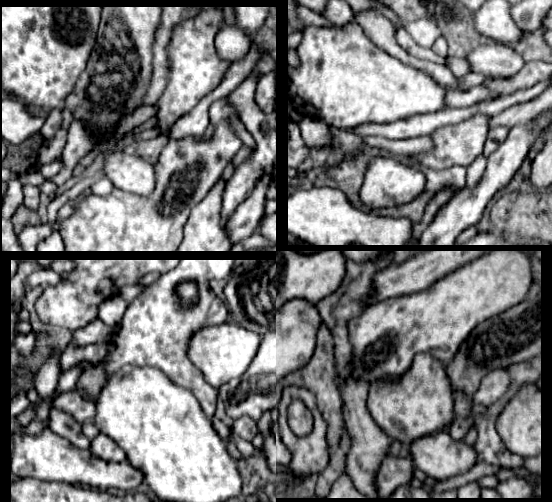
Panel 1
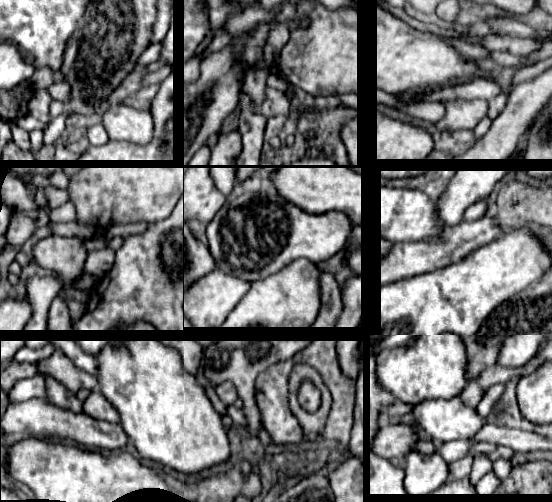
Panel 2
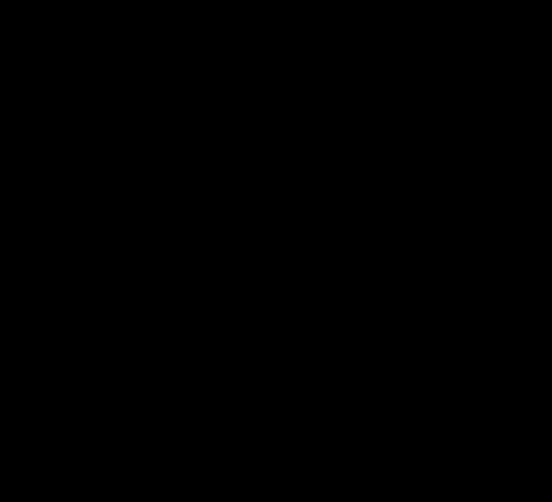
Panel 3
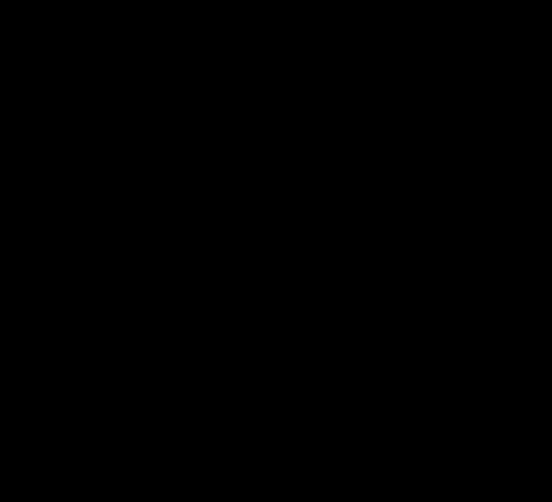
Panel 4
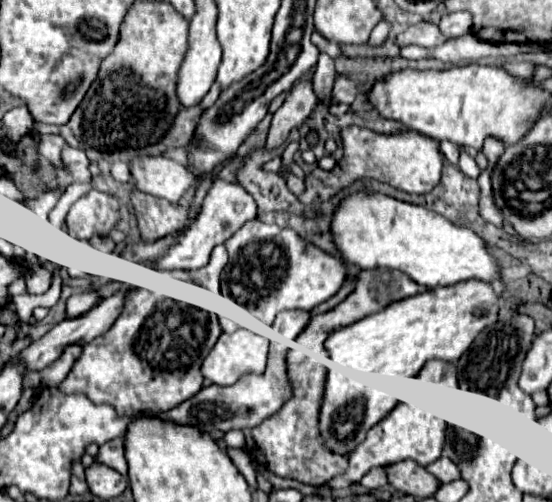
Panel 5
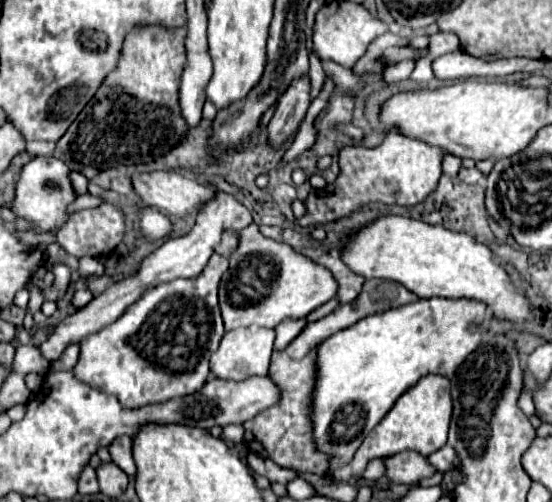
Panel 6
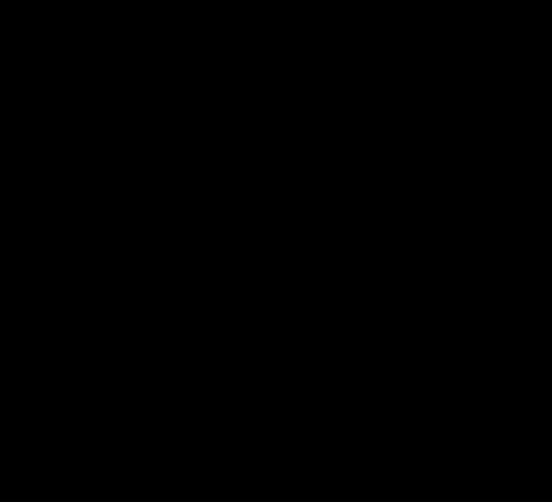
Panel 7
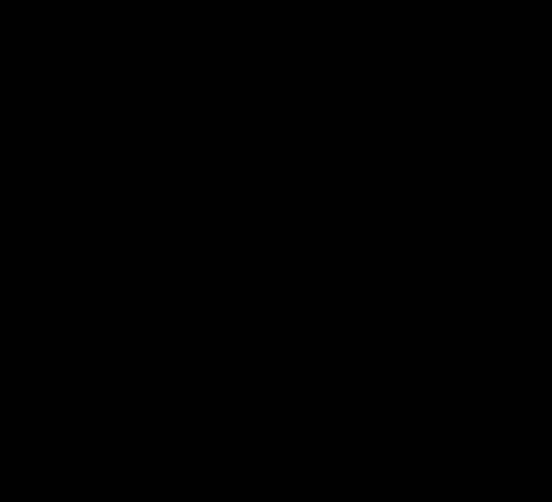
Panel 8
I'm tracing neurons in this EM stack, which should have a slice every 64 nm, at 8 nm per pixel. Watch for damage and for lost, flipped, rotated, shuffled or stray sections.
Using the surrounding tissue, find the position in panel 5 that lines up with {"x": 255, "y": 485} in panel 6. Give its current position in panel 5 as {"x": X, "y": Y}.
{"x": 252, "y": 491}

